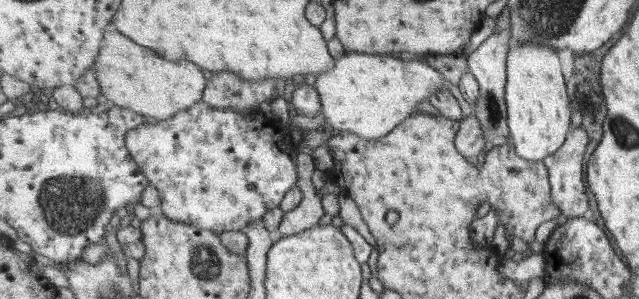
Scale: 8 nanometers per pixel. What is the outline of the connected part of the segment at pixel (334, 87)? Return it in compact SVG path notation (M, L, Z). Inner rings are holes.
M346 52L335 61L335 67L316 76L316 88L322 103L322 114L325 121L340 132L347 131L367 140L378 140L390 134L397 125L417 114L417 105L428 102L439 87L446 88L451 84L441 74L421 60L401 60L394 54L369 54Z

